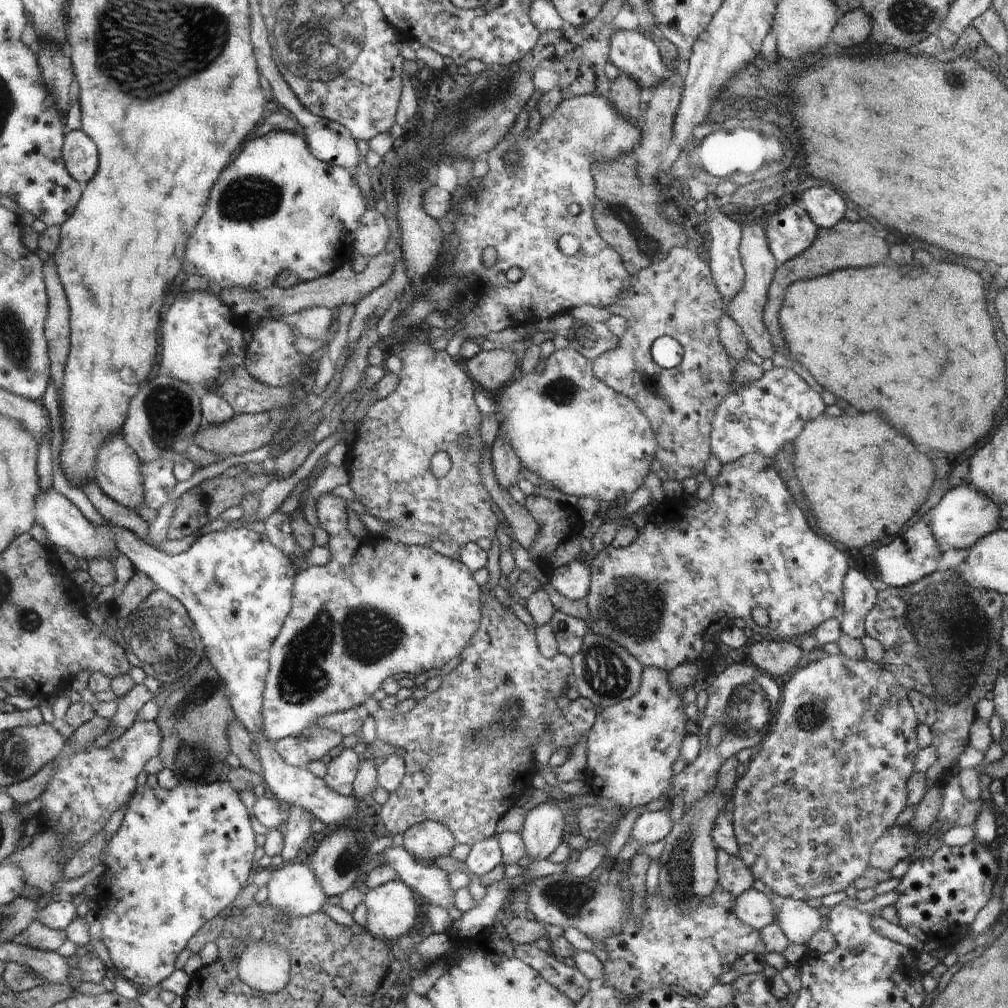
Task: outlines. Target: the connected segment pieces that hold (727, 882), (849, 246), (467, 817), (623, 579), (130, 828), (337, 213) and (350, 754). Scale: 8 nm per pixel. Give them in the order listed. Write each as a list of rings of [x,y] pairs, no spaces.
[[[717,849],[717,853],[719,854],[720,886],[736,897],[752,889],[756,878],[747,863],[739,855],[732,856],[725,850]]]
[[[844,218],[832,228],[819,228],[814,242],[802,254],[777,265],[773,275],[774,280],[768,288],[768,300],[762,312],[762,321],[767,330],[771,332],[775,350],[784,356],[790,357],[779,316],[782,312],[786,288],[792,282],[806,280],[806,278],[816,278],[816,276],[822,276],[822,274],[830,274],[830,272],[840,270],[840,268],[876,266],[876,264],[882,264],[886,260],[886,256],[888,256],[886,242],[882,240],[882,236],[876,236],[874,228],[868,224],[866,219],[853,222]]]
[[[484,584],[480,610],[479,632],[471,645],[460,654],[460,664],[442,678],[438,690],[428,693],[404,714],[382,708],[371,714],[376,723],[376,736],[406,752],[403,757],[406,772],[400,786],[375,813],[392,837],[403,835],[411,826],[424,821],[440,822],[450,829],[456,843],[468,846],[494,836],[500,818],[513,812],[516,800],[532,788],[532,779],[537,774],[534,752],[539,736],[549,730],[553,753],[563,749],[570,756],[572,748],[591,732],[598,720],[595,703],[580,696],[566,698],[564,716],[566,676],[572,672],[573,662],[560,653],[548,659],[539,650],[535,628],[522,623],[511,608],[502,606],[489,584]]]
[[[750,453],[740,457],[738,461],[723,464],[716,485],[713,486],[713,496],[710,497],[710,500],[702,502],[698,499],[694,502],[694,506],[688,506],[688,502],[686,502],[687,494],[676,498],[675,501],[661,500],[658,502],[659,508],[654,512],[653,517],[648,519],[643,532],[630,546],[614,548],[610,544],[604,550],[601,550],[598,556],[590,561],[592,584],[588,596],[585,598],[588,614],[590,614],[590,620],[592,620],[589,626],[590,632],[598,632],[598,634],[610,638],[612,642],[622,646],[626,652],[630,652],[643,667],[656,666],[660,670],[666,670],[696,660],[706,642],[718,639],[718,636],[726,627],[732,626],[734,618],[748,620],[750,612],[756,606],[760,606],[768,612],[770,619],[767,624],[768,637],[778,640],[799,640],[808,634],[812,634],[824,621],[832,618],[838,619],[838,616],[842,614],[842,580],[846,580],[848,572],[846,558],[828,540],[822,540],[820,536],[816,536],[812,532],[812,528],[808,526],[802,510],[794,502],[792,494],[788,492],[784,482],[778,478],[778,474],[772,466],[773,460],[773,458],[765,457],[761,453]]]
[[[218,781],[206,786],[184,786],[179,783],[171,790],[161,787],[149,788],[142,785],[130,801],[130,808],[122,828],[118,834],[112,838],[108,847],[108,854],[104,858],[106,872],[101,876],[99,884],[99,896],[95,899],[97,911],[103,923],[103,942],[109,949],[111,958],[117,967],[118,975],[126,978],[140,990],[150,990],[155,986],[161,986],[167,978],[176,972],[176,962],[182,950],[189,948],[190,940],[214,918],[226,910],[232,908],[234,901],[240,896],[240,890],[249,884],[248,874],[252,870],[252,858],[254,858],[254,830],[250,826],[250,814],[247,805],[243,802],[242,793],[228,781]]]
[[[272,130],[268,134],[248,140],[244,150],[238,156],[238,160],[234,160],[234,164],[228,166],[228,170],[224,170],[224,178],[220,178],[220,182],[216,184],[216,190],[212,192],[212,206],[208,206],[208,214],[204,214],[204,222],[200,222],[200,226],[192,234],[190,244],[188,244],[188,252],[184,255],[184,258],[180,259],[184,261],[187,277],[192,274],[200,274],[208,281],[217,282],[222,289],[234,288],[234,286],[256,291],[268,289],[270,286],[276,285],[283,273],[288,272],[296,274],[302,281],[316,280],[327,274],[332,274],[342,265],[351,264],[354,261],[352,242],[354,242],[354,236],[358,236],[358,220],[362,220],[364,210],[366,210],[366,206],[362,202],[360,190],[352,182],[352,176],[346,172],[344,167],[337,166],[334,163],[322,162],[322,160],[316,158],[310,150],[307,140],[304,140],[302,136],[287,130]]]
[[[346,748],[327,764],[324,782],[341,795],[353,795],[352,784],[360,770],[362,761],[353,748]]]

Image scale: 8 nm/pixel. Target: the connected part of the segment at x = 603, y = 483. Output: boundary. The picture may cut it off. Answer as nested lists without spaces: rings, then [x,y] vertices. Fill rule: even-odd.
[[[574,349],[555,350],[546,360],[543,372],[518,373],[493,397],[504,416],[499,422],[499,434],[504,434],[510,442],[522,468],[538,474],[542,480],[566,494],[608,502],[620,494],[628,498],[642,488],[656,461],[659,440],[647,415],[634,400],[598,378],[591,361]]]

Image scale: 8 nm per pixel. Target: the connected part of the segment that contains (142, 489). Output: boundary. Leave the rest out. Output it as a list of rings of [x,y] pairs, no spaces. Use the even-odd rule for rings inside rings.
[[[123,433],[116,434],[116,438],[110,438],[104,448],[100,450],[99,469],[97,481],[106,494],[111,495],[117,505],[126,506],[130,510],[137,510],[139,506],[147,506],[147,487],[145,486],[143,462],[132,443]]]

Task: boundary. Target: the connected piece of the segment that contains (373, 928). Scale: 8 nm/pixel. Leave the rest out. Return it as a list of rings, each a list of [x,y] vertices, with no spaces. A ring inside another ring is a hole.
[[[399,878],[365,890],[367,930],[386,941],[400,939],[414,926],[416,902],[412,890]]]

